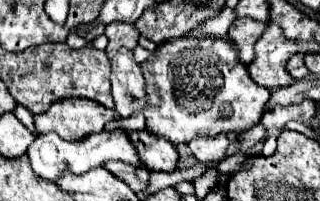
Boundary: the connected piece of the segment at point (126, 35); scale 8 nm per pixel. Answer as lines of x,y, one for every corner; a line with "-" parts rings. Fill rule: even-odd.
113,21
105,27
105,35
109,39
109,45
105,49
107,57
111,59
113,53
117,53
119,47
127,47
127,49
135,49
137,41
139,41
139,31
131,25
131,23
123,23
123,21

